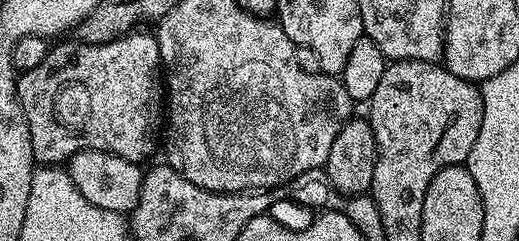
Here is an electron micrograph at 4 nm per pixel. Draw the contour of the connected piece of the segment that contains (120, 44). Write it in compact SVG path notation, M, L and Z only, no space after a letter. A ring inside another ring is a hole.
M133 31L101 45L86 45L75 40L65 45L53 44L38 67L23 70L17 76L16 97L30 127L32 156L41 166L63 166L68 158L83 149L106 151L140 163L143 157L158 149L156 128L162 125L162 105L152 100L156 97L156 73L158 77L162 69L160 48L155 36L144 32L148 31Z

